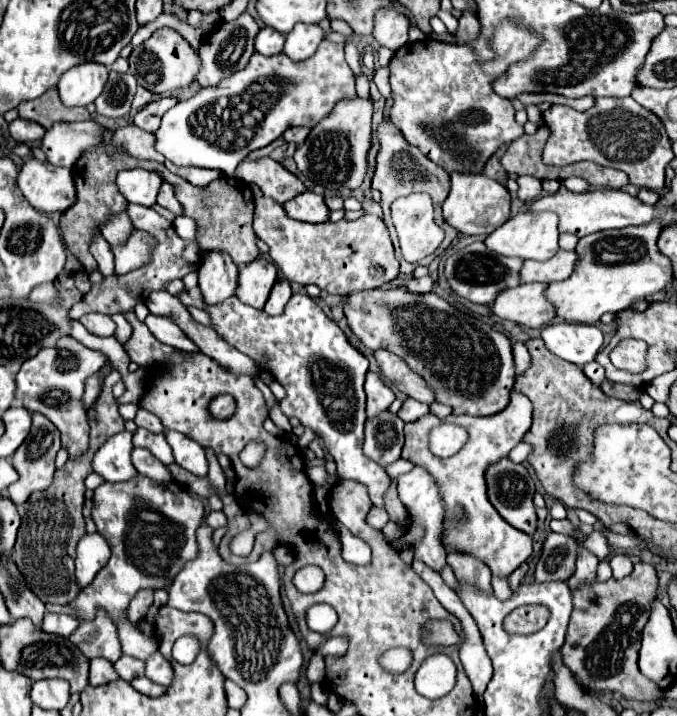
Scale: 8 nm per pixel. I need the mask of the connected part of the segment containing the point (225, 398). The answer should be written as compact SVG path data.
M218 395L216 399L210 401L208 409L210 409L210 415L214 419L228 419L228 417L234 415L236 403L234 403L234 399L230 395Z

